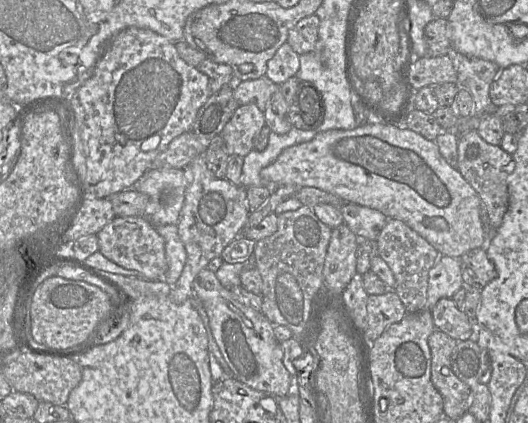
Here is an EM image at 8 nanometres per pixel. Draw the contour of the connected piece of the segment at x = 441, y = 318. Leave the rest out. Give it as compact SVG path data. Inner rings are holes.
M441 298L431 311L435 328L451 338L466 341L475 337L475 323L456 307L452 298Z

